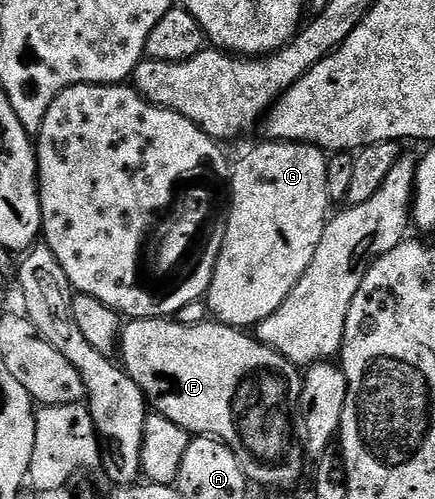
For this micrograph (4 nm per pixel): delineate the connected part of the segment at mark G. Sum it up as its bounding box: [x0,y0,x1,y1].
[207,141,329,328]

